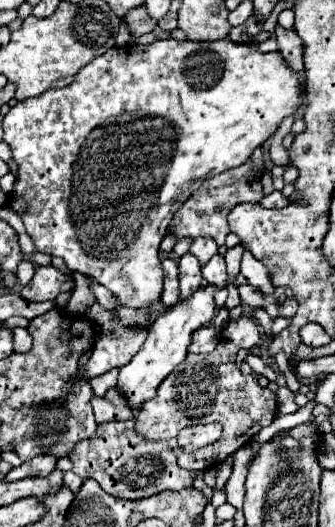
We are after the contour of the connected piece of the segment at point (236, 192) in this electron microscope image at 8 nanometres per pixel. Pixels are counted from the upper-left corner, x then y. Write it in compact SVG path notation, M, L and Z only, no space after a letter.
M245 162L239 168L233 168L229 172L223 172L221 176L205 180L205 184L201 184L201 188L197 188L197 192L193 192L193 196L175 212L169 230L175 232L177 238L183 238L183 236L191 236L191 238L211 236L211 238L215 238L215 242L219 246L223 246L225 236L229 234L227 214L237 204L259 202L263 198L263 188L261 188L259 180L261 180L261 174L253 168L251 162Z

